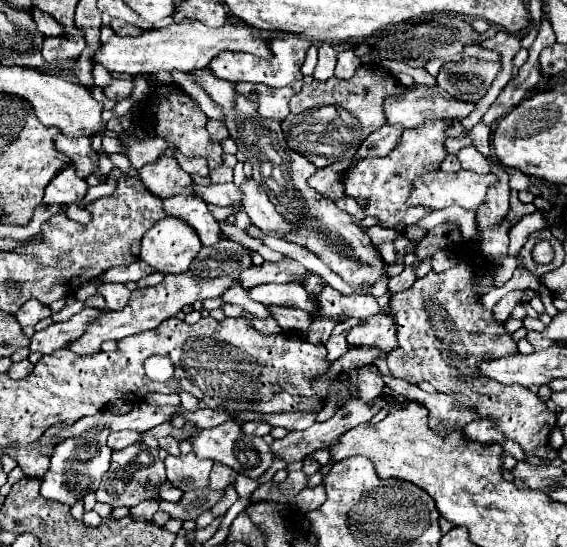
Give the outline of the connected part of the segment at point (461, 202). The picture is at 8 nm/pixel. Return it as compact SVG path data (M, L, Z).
M434 170L434 172L426 172L422 176L416 176L416 180L412 182L412 192L406 200L408 206L424 206L428 210L442 210L448 206L462 206L468 210L478 210L482 200L486 198L488 188L496 182L494 174L476 174L470 170L458 170L456 174L446 174L442 170Z

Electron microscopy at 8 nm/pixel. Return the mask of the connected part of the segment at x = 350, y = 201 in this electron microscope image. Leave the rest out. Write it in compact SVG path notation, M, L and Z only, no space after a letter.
M342 197L335 201L336 206L342 209L343 211L347 212L351 216L354 216L356 219L361 220L365 217L365 214L355 199L350 197Z

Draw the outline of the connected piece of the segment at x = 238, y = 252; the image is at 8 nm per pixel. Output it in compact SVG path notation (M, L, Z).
M222 238L220 242L216 242L210 248L202 246L200 256L196 256L196 260L192 262L192 268L188 268L188 272L182 272L176 276L170 274L158 286L134 290L132 298L128 300L128 304L122 310L108 312L102 316L102 320L94 320L92 324L88 324L88 332L80 340L76 340L76 344L72 344L68 350L72 350L74 354L80 354L80 356L96 354L96 352L100 352L100 344L106 340L122 340L126 336L132 336L132 334L138 334L144 330L152 330L160 322L176 316L186 304L222 296L226 292L226 288L234 282L236 274L240 274L242 270L252 266L250 252L252 252L250 248L246 248L234 240L226 240L226 238Z

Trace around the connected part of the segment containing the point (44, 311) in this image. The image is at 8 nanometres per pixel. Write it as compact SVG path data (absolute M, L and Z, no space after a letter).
M34 298L26 300L20 306L20 310L16 312L16 318L18 318L20 326L34 326L36 322L40 322L42 318L48 318L48 316L52 316L50 308L46 304L42 304L42 302L34 300Z

